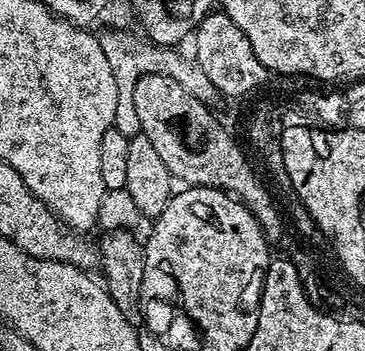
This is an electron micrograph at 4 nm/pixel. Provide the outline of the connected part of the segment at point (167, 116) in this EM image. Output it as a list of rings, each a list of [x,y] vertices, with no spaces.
[[[164,75],[142,76],[136,80],[131,94],[141,124],[140,133],[154,144],[155,151],[173,179],[180,181],[181,178],[188,186],[212,186],[216,190],[227,190],[250,208],[264,229],[264,235],[276,240],[280,234],[280,214],[267,188],[256,179],[247,156],[240,151],[231,132],[215,118],[216,114],[209,106],[186,92],[177,80]]]

